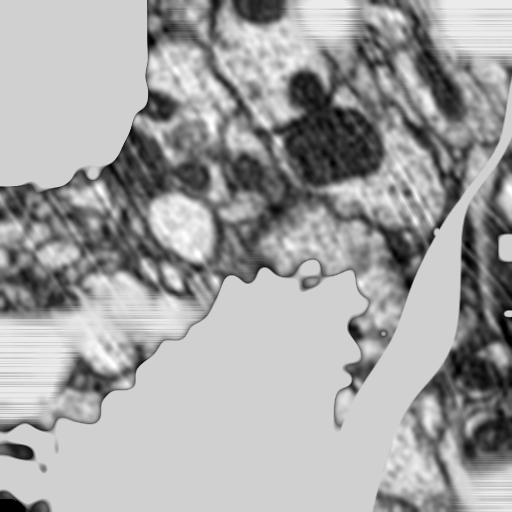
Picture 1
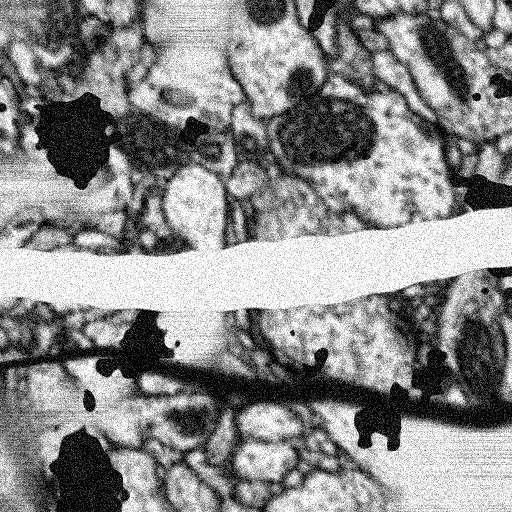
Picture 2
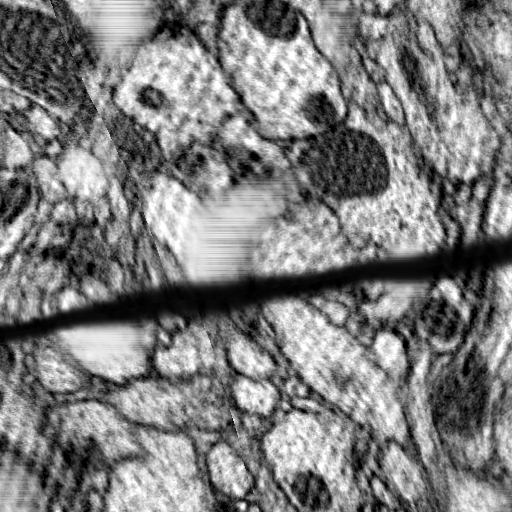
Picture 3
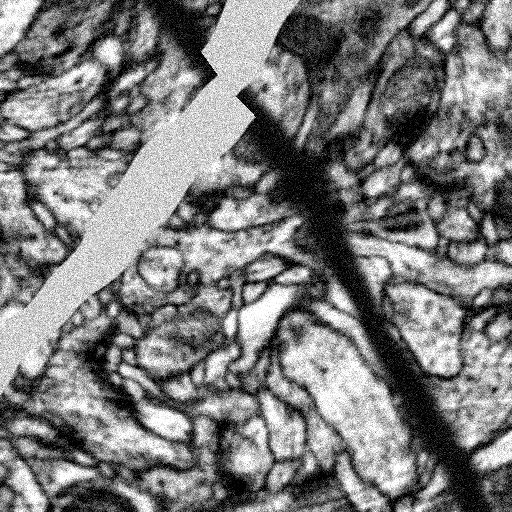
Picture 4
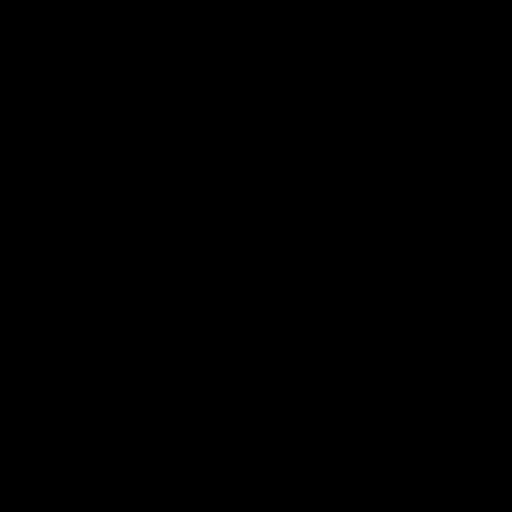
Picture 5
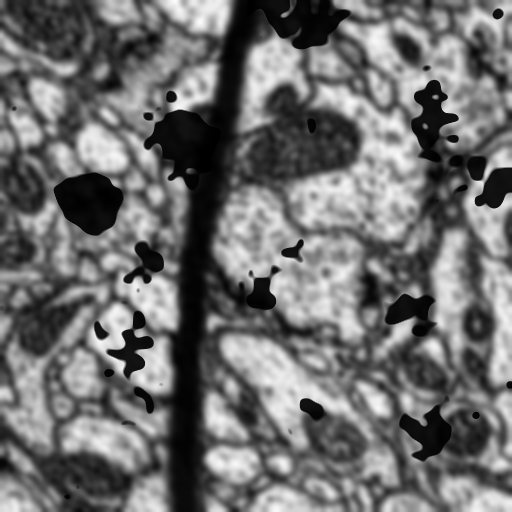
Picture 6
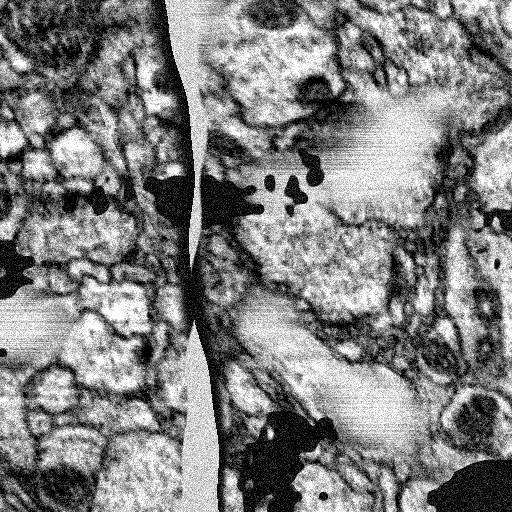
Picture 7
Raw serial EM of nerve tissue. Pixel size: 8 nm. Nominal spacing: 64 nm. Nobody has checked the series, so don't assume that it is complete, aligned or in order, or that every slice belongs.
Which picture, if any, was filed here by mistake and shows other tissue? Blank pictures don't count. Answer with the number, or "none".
4

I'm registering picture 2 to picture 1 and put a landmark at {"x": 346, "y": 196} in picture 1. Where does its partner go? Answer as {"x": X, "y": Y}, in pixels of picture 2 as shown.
{"x": 332, "y": 184}

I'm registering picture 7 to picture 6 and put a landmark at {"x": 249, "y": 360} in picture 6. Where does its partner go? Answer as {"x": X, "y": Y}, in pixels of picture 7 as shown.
{"x": 278, "y": 346}

